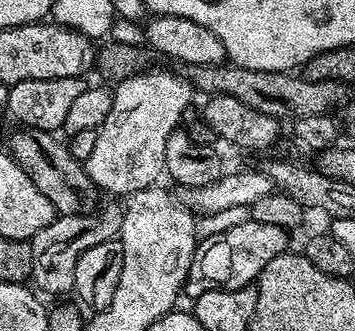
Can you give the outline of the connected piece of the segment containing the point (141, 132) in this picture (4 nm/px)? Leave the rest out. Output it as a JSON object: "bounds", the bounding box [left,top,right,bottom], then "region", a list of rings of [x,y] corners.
{"bounds":[82,68,194,196],"region":[[[157,68],[149,69],[143,74],[135,74],[129,78],[119,79],[115,83],[112,90],[113,107],[110,109],[110,114],[106,116],[105,122],[97,129],[97,140],[95,141],[94,152],[91,153],[90,158],[82,162],[84,170],[88,173],[90,180],[93,181],[95,187],[99,188],[106,195],[108,194],[124,194],[123,196],[131,196],[142,189],[150,189],[155,187],[160,182],[161,176],[165,173],[164,161],[166,160],[166,142],[170,139],[172,133],[181,125],[180,117],[188,110],[188,105],[192,102],[192,94],[194,95],[194,87],[187,77],[176,74],[171,74],[168,70],[156,70]]]}

